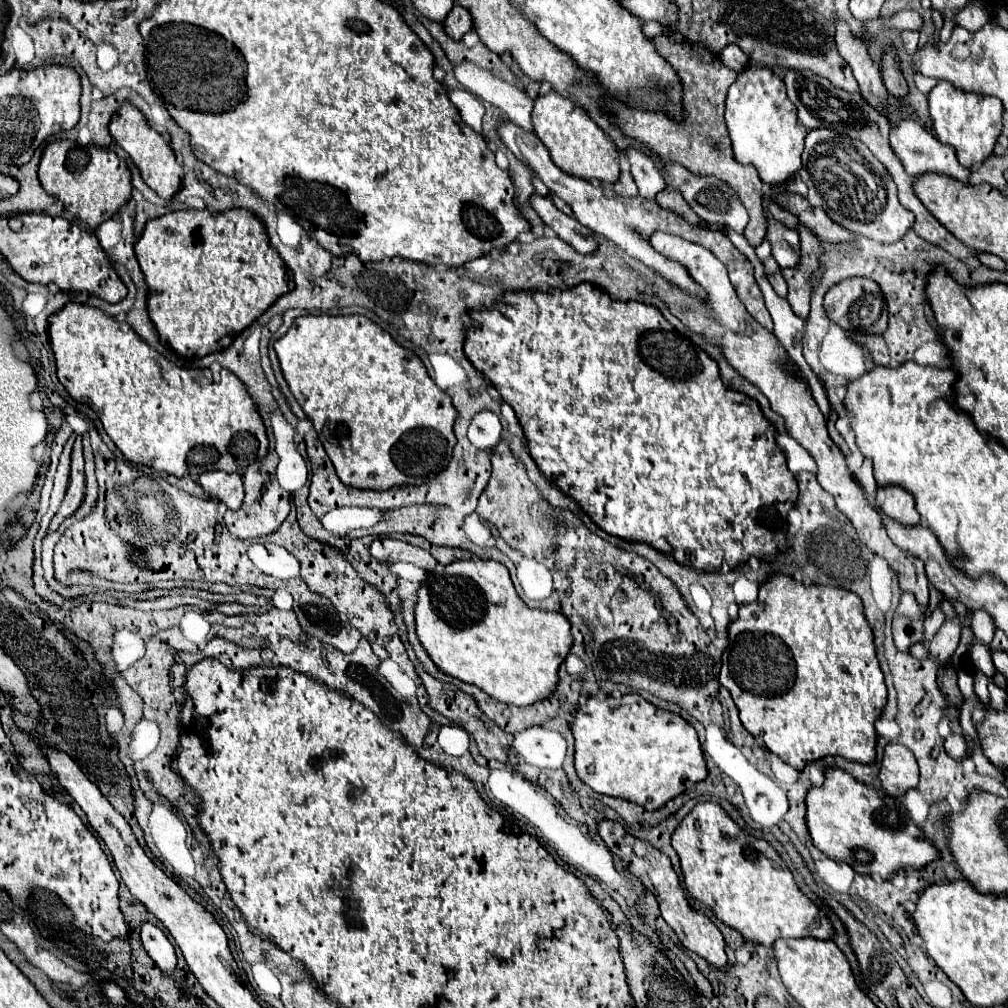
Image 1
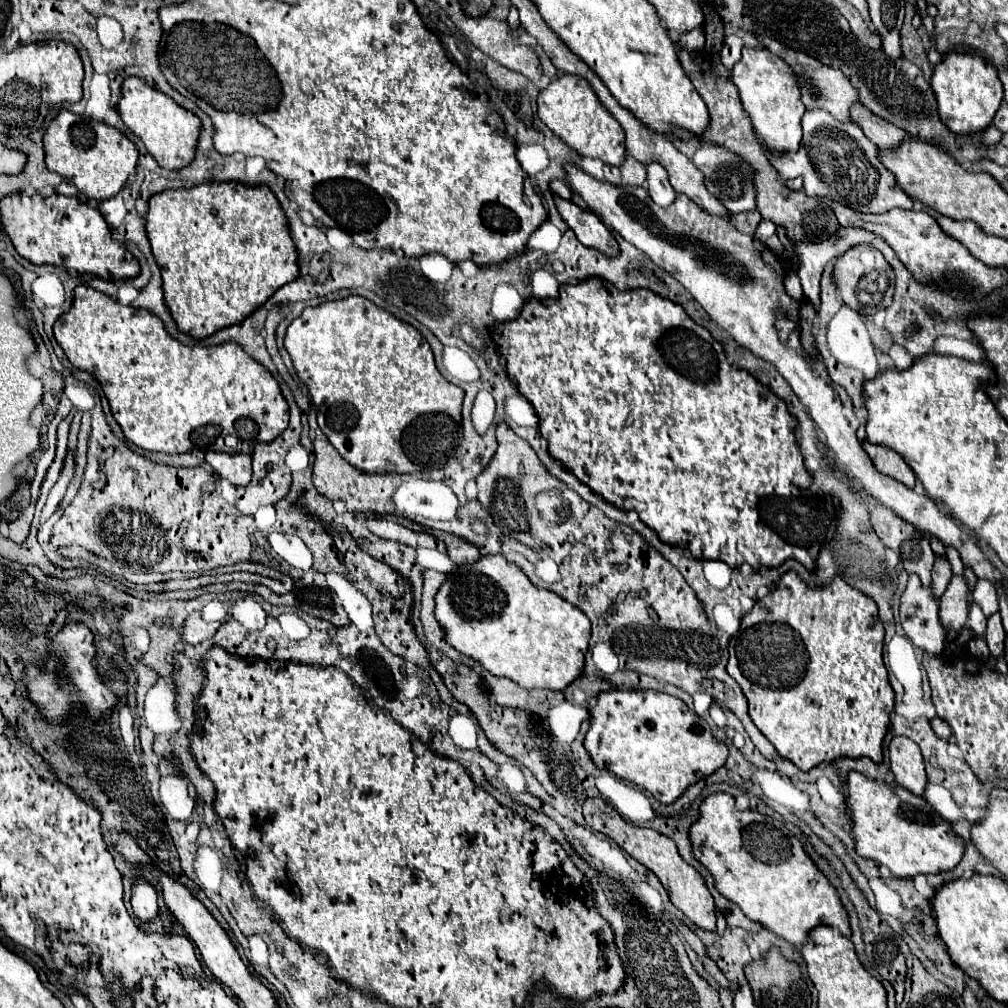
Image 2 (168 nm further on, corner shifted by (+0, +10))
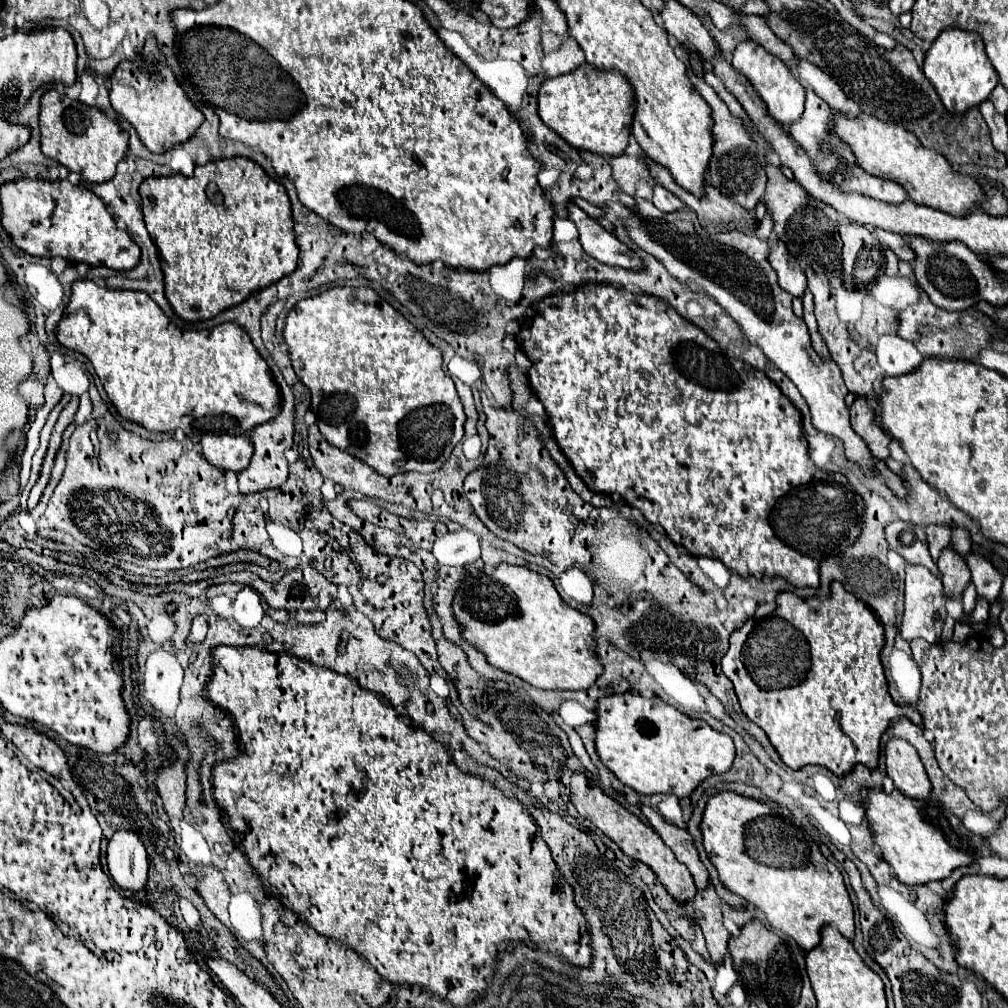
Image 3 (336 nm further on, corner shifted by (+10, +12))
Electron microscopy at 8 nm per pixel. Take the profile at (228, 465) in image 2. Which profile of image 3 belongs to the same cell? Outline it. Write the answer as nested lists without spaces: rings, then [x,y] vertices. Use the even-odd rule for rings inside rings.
[[[210,433],[202,435],[200,443],[206,461],[222,471],[242,471],[254,451],[248,437],[218,437]]]

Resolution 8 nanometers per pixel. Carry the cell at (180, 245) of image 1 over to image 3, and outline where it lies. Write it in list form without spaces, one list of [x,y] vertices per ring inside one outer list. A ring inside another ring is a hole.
[[[230,157],[196,165],[192,177],[180,173],[150,177],[140,185],[146,229],[158,245],[166,281],[166,297],[184,321],[202,321],[242,303],[252,291],[260,291],[290,275],[298,263],[292,205],[284,185],[270,179],[252,159]]]

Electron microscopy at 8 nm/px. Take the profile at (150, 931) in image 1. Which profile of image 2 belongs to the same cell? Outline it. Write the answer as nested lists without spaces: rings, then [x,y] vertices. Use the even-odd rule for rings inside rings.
[[[138,879],[136,885],[132,887],[132,909],[134,915],[142,923],[154,923],[158,917],[158,903],[156,903],[156,889],[154,885],[146,883],[144,879]]]

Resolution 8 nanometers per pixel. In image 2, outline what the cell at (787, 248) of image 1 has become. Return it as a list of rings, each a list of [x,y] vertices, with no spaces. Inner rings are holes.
[[[840,227],[832,239],[820,241],[820,243],[796,243],[792,241],[794,249],[794,261],[798,267],[798,277],[804,289],[804,297],[818,309],[820,305],[820,277],[828,261],[840,257],[848,247],[870,243],[876,235],[870,231],[854,229],[854,227]]]

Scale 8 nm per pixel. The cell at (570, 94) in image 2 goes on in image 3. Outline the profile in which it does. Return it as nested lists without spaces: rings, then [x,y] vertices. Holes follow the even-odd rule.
[[[584,63],[570,73],[550,77],[542,83],[538,95],[538,113],[542,121],[570,145],[614,157],[622,155],[628,147],[634,117],[634,89],[622,73],[602,71]]]

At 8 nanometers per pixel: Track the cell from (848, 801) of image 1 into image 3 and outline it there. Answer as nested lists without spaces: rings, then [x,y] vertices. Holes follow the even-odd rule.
[[[898,789],[892,793],[870,791],[870,805],[866,807],[866,819],[870,821],[874,841],[882,851],[884,861],[894,869],[896,877],[906,885],[926,885],[930,881],[942,881],[958,867],[970,865],[980,857],[992,855],[988,841],[964,827],[964,823],[948,811],[942,817],[940,803],[932,799],[910,799]]]

